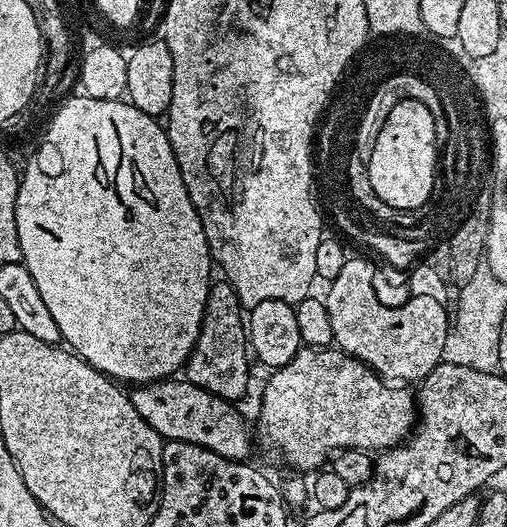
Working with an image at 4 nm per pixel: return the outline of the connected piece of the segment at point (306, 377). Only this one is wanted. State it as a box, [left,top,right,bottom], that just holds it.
[257,347,417,471]

